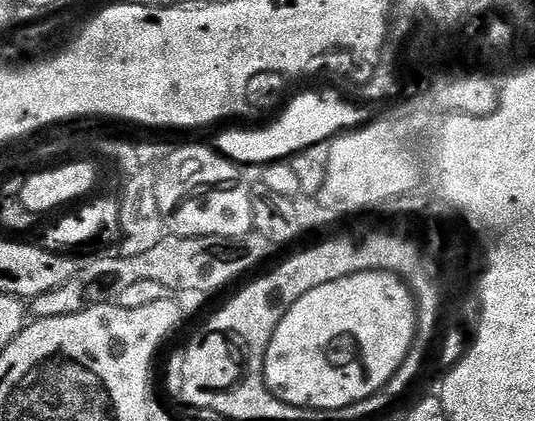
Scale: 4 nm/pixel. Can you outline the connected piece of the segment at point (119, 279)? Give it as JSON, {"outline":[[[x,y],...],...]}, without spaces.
{"outline":[[[250,233],[243,239],[220,239],[219,237],[179,237],[166,234],[147,253],[138,253],[136,257],[123,257],[119,253],[102,254],[94,258],[85,268],[78,270],[59,289],[51,289],[51,293],[39,293],[39,297],[31,300],[33,319],[47,317],[67,317],[71,313],[79,313],[92,307],[95,303],[108,303],[116,300],[123,289],[128,289],[138,281],[156,281],[163,285],[166,292],[198,291],[205,295],[208,291],[217,291],[228,285],[232,279],[248,273],[257,267],[271,251],[267,237]]]}

